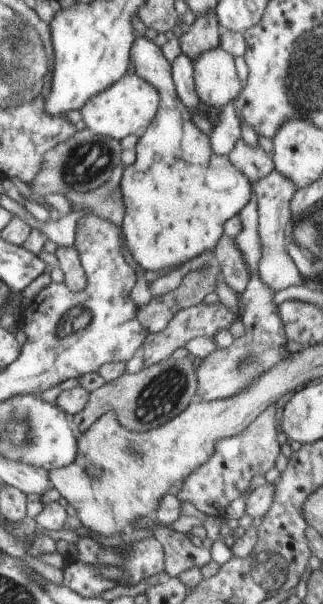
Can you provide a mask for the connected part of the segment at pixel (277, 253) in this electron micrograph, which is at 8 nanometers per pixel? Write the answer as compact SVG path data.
M275 169L271 174L254 183L253 190L258 200L258 235L262 244L262 255L258 264L260 279L276 291L285 290L289 286L301 285L302 274L291 258L285 242L287 229L294 218L290 202L298 188L288 176Z

